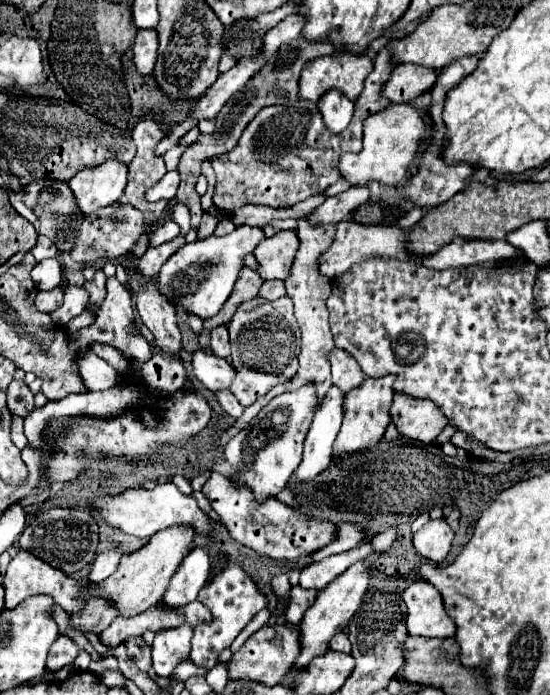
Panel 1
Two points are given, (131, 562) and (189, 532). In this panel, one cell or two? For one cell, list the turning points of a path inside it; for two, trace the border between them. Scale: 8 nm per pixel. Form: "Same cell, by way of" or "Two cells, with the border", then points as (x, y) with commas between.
Same cell, by way of (159, 546)

